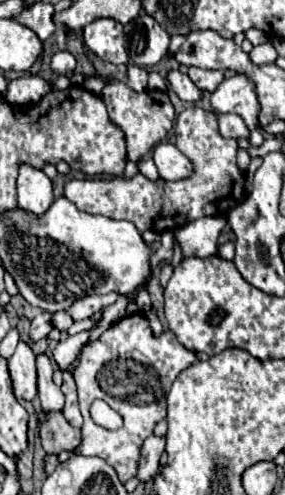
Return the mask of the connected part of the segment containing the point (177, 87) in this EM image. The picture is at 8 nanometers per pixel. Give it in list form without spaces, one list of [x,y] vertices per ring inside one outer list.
[[[171,71],[167,75],[167,81],[171,85],[171,89],[179,95],[179,99],[183,101],[199,101],[203,97],[203,91],[181,71]]]

